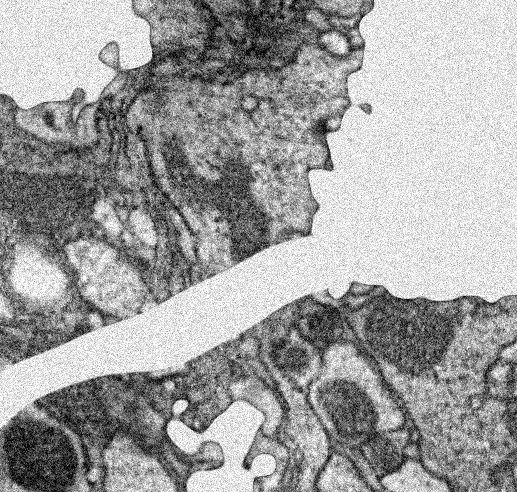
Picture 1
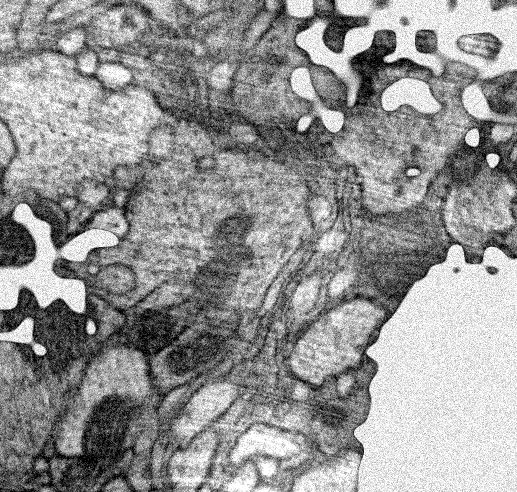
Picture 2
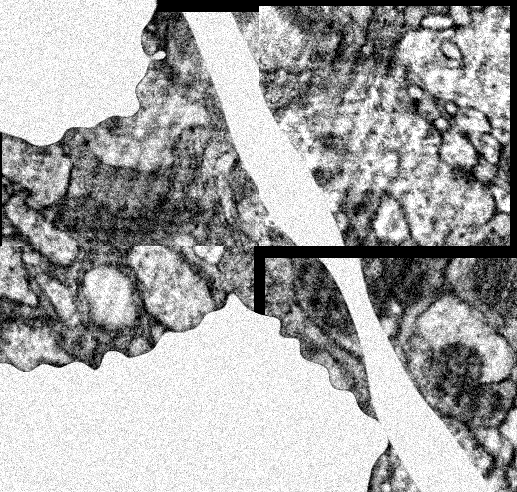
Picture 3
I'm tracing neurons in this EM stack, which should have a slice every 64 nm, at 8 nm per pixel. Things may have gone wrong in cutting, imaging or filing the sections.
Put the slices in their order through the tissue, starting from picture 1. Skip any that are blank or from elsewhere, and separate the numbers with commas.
1, 2, 3

